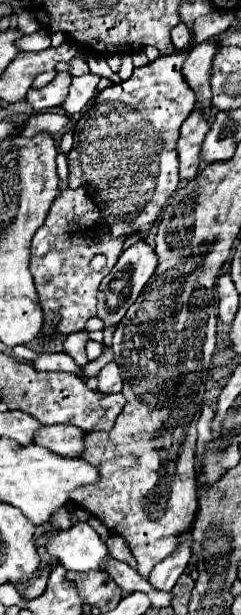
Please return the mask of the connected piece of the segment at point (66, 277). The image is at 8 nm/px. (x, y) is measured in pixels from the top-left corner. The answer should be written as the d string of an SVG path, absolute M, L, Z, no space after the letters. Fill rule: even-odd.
M84 186L60 190L46 222L38 228L30 246L30 272L44 310L44 328L40 338L54 338L84 330L88 318L96 316L98 286L122 254L124 240L126 236L114 238L110 234L110 226L100 222L100 208ZM94 254L104 254L108 258L102 272L92 272L88 266ZM54 316L60 316L58 324L54 324Z

